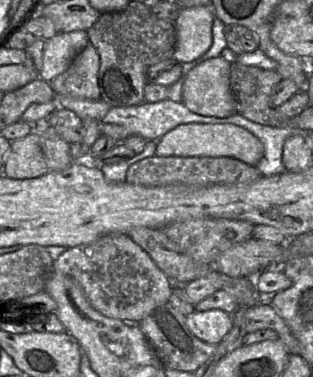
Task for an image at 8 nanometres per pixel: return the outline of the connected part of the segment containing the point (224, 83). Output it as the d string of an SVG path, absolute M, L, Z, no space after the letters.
M221 57L209 58L184 75L182 103L193 113L217 118L237 113L230 86L231 64Z

